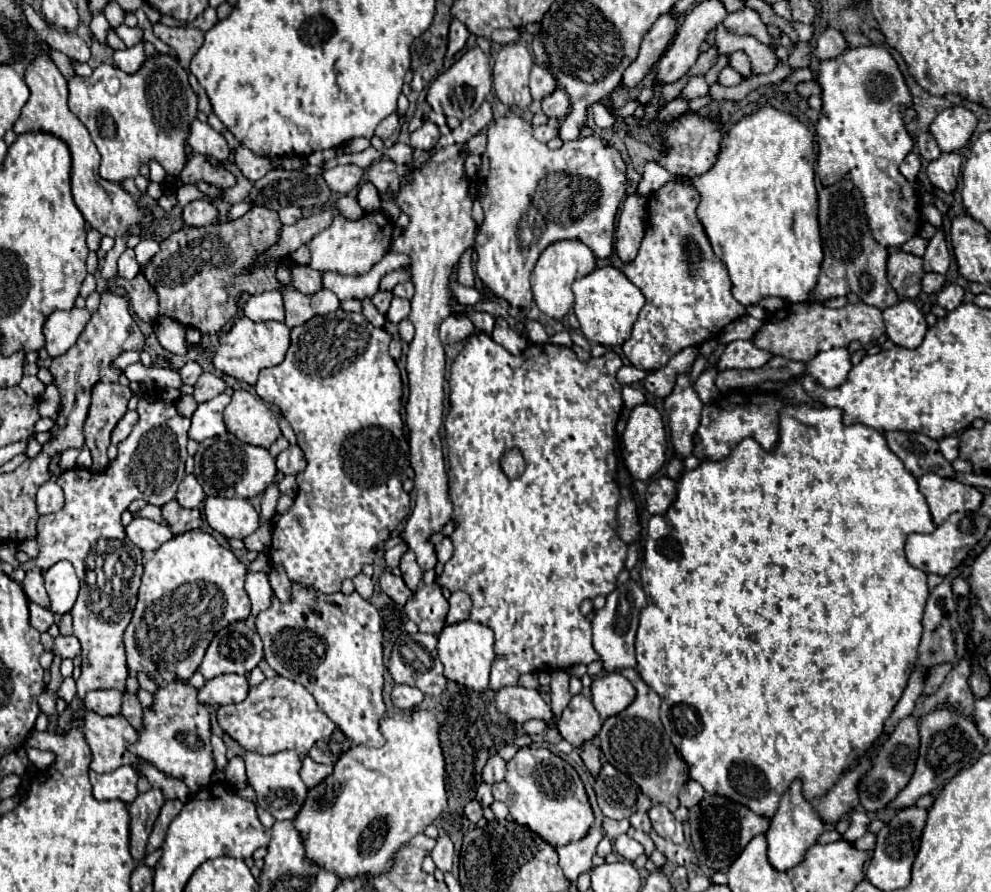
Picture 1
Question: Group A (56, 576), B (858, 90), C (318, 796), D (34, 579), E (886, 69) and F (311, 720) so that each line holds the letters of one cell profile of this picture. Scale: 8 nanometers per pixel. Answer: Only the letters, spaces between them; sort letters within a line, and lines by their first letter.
A
B E
C
D
F

